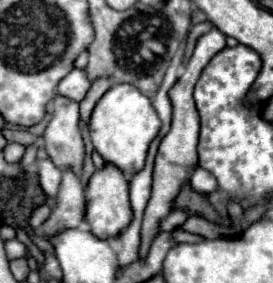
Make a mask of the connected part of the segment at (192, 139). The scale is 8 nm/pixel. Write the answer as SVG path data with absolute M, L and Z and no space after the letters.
M212 28L208 34L204 34L204 36L198 40L194 54L192 54L192 58L188 60L188 64L186 64L186 68L184 68L184 74L178 78L178 82L176 82L176 84L172 86L172 90L170 90L170 100L172 100L172 106L174 106L174 112L172 112L172 128L170 128L170 132L162 138L160 148L158 148L158 154L156 154L152 196L150 196L150 202L148 202L148 206L146 206L144 224L142 224L140 258L144 258L144 256L148 254L148 248L150 248L152 240L158 236L158 232L160 232L160 220L166 218L166 216L172 212L172 204L174 204L176 196L180 194L180 190L184 188L184 184L186 184L186 180L188 180L188 170L198 166L196 146L198 146L198 134L200 134L200 116L198 116L198 110L196 110L192 92L194 92L194 84L198 82L198 78L200 78L202 70L206 68L206 64L208 64L208 62L212 60L212 56L218 54L224 46L226 46L226 36L224 36L218 28Z

